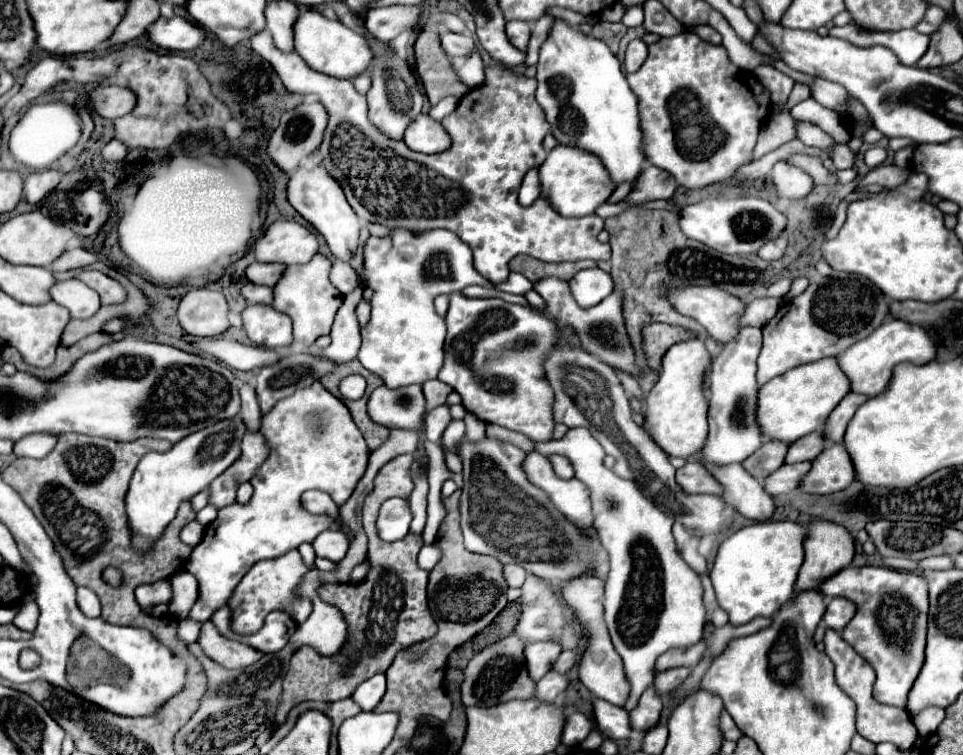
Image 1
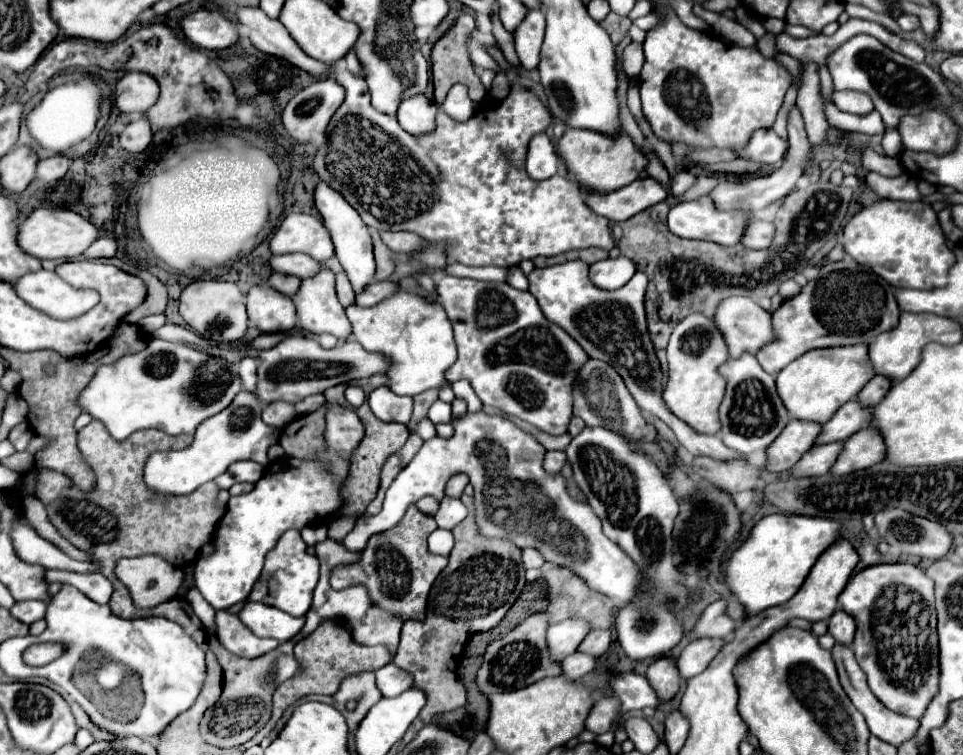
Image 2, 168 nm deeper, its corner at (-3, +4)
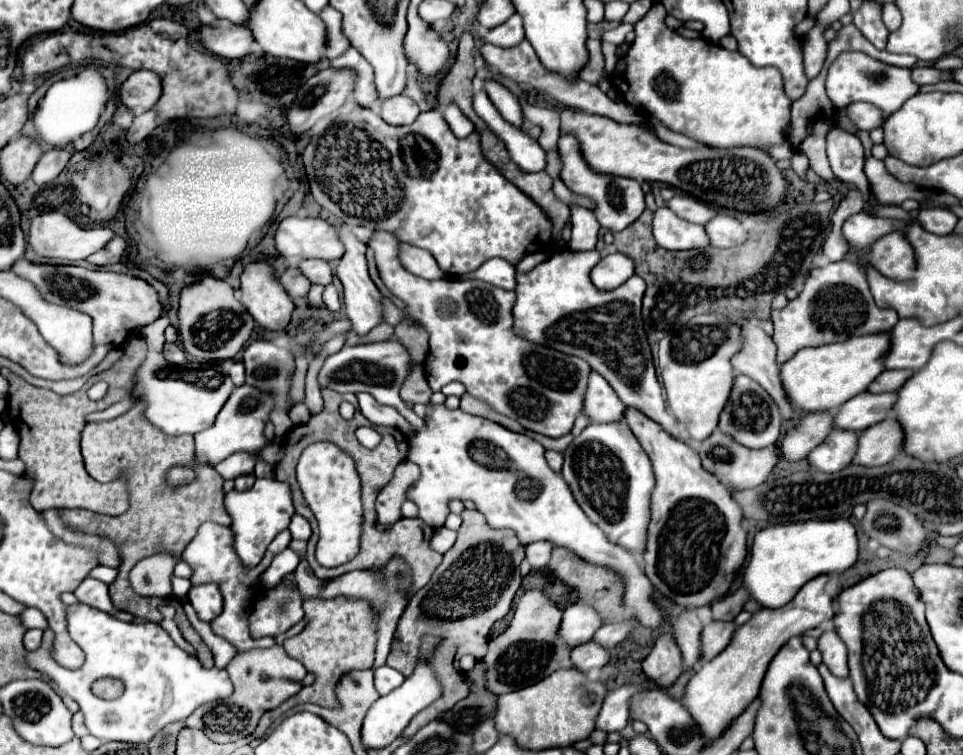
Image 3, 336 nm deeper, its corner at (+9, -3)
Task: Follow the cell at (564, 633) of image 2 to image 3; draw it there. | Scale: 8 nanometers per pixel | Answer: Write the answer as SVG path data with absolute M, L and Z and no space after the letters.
M571 604L563 612L563 620L559 624L559 638L569 648L575 648L579 644L589 642L599 626L601 626L599 614L591 606Z

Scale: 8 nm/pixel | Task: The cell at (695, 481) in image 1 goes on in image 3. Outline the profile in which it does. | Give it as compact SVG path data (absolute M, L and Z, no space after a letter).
M719 430L713 432L707 440L701 442L699 458L701 458L703 468L707 468L707 472L711 472L713 476L717 476L721 482L729 484L731 490L747 490L747 488L759 486L767 478L767 474L771 472L771 468L777 462L777 454L775 454L773 448L749 450L749 448L737 444L735 440L731 440L729 436L725 436Z

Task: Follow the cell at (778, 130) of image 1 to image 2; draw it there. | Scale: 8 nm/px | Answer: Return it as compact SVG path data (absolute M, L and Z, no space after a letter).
M807 63L803 67L803 83L799 87L799 111L803 115L809 141L813 145L821 145L831 129L825 109L823 109L823 99L821 99L821 83L819 83L819 65L817 63Z

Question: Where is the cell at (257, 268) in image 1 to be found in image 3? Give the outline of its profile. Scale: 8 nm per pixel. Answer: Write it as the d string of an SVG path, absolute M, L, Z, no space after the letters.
M303 260L297 264L297 270L303 272L303 276L307 276L311 284L327 286L333 278L333 270L325 260Z

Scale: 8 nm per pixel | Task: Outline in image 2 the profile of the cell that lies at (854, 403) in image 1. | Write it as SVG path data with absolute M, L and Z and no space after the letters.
M875 375L871 383L867 383L863 387L863 391L857 395L857 399L863 403L863 405L877 405L885 395L887 391L891 389L891 379L889 377L881 377L881 375Z

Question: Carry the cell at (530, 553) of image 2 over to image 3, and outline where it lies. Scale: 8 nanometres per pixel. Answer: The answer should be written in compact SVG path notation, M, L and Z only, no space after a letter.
M533 542L531 546L525 548L525 560L529 562L531 570L541 570L551 554L551 544L549 542Z

